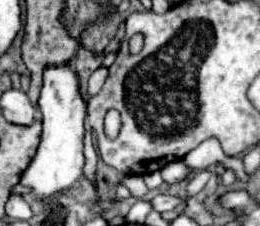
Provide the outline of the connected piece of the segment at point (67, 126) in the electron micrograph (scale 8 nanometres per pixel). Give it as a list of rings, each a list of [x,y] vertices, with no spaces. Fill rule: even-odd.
[[[64,62],[60,66],[46,66],[42,76],[42,90],[38,98],[38,110],[42,112],[42,138],[36,156],[22,174],[22,184],[30,186],[38,200],[70,188],[82,178],[84,166],[84,118],[86,100],[80,94],[80,80],[76,70]]]

